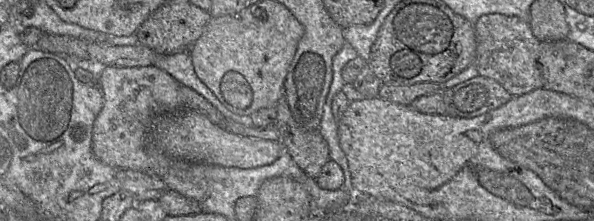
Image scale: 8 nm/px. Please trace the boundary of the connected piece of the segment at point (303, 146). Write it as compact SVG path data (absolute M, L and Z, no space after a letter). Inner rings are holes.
M282 96L276 106L275 126L283 150L310 178L316 179L324 164L330 160L328 144L319 129L305 131L297 127L286 98Z

